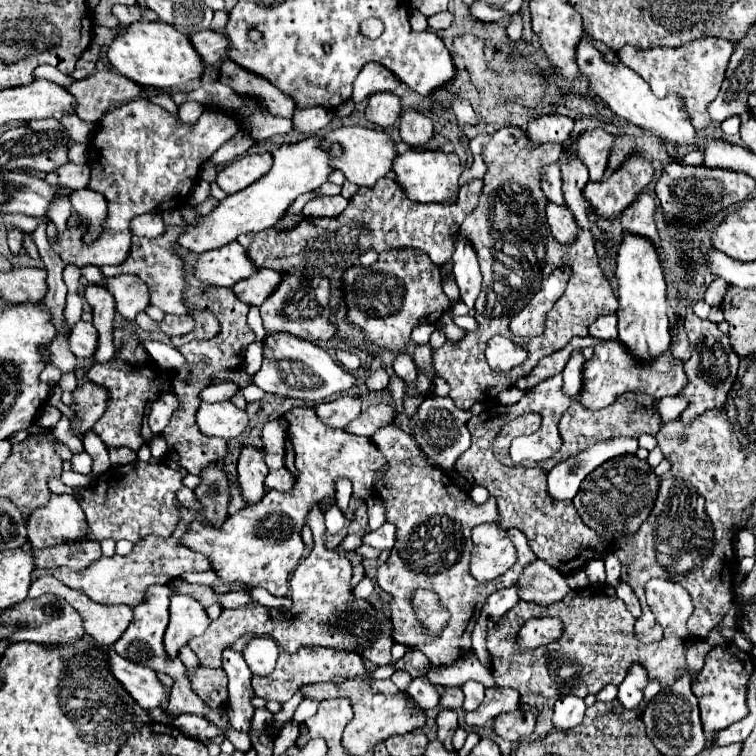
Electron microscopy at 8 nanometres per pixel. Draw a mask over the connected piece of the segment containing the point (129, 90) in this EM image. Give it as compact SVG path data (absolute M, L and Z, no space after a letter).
M99 71L75 81L67 91L77 97L77 117L87 123L99 123L109 109L141 97L143 87L133 85L115 71Z

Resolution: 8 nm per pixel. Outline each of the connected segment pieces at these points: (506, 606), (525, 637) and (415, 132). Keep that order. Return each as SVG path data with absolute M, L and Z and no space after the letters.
M509 587L509 589L501 589L501 591L495 591L485 607L483 607L483 615L487 617L501 617L505 615L505 611L509 611L513 605L517 603L517 587Z
M557 617L529 619L521 627L521 633L517 633L517 643L523 651L531 651L545 643L553 643L561 639L561 631L563 631L563 623Z
M401 111L399 135L409 147L423 145L433 137L433 121L421 111Z

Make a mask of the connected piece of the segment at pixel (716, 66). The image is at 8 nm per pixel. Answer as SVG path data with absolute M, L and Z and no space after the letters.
M703 37L691 43L685 43L681 47L653 47L653 49L635 49L631 45L625 45L623 49L617 51L617 59L637 71L651 87L651 91L657 97L665 97L669 93L677 93L685 97L693 127L707 129L711 125L709 117L709 103L717 97L723 75L729 63L729 57L733 53L733 43L723 39L723 37Z

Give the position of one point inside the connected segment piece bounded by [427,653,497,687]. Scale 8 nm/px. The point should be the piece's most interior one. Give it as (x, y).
(468, 668)

